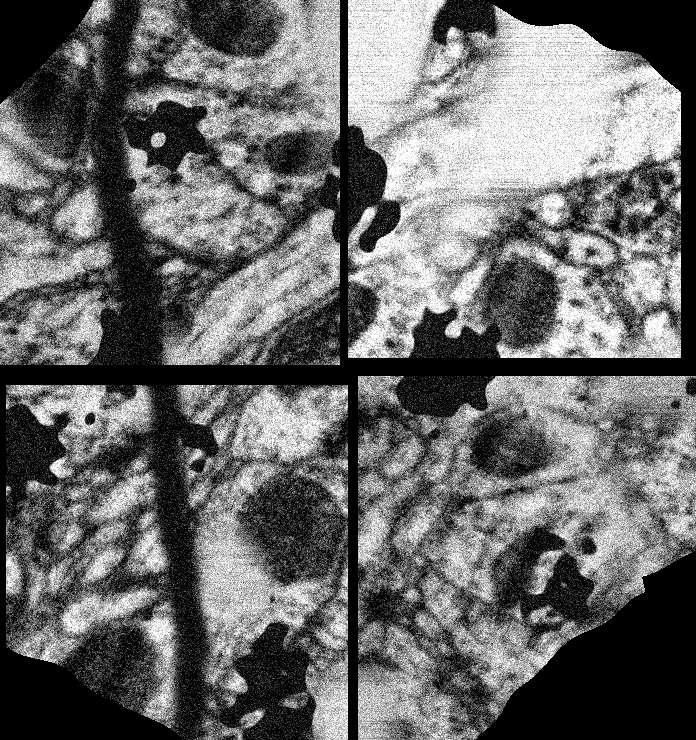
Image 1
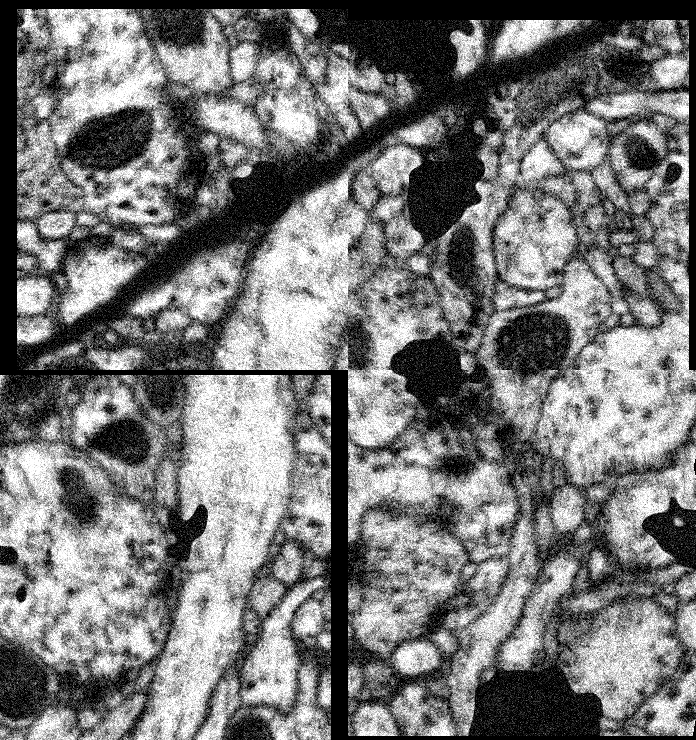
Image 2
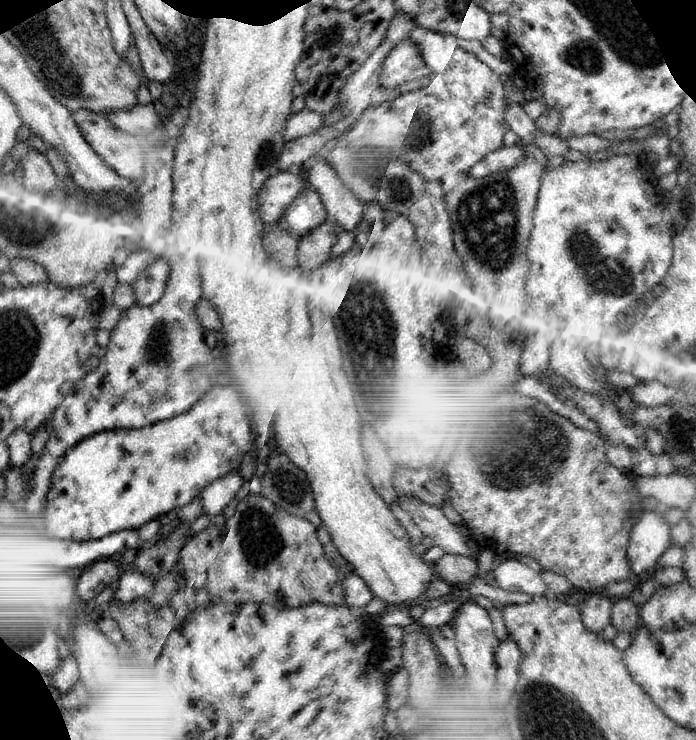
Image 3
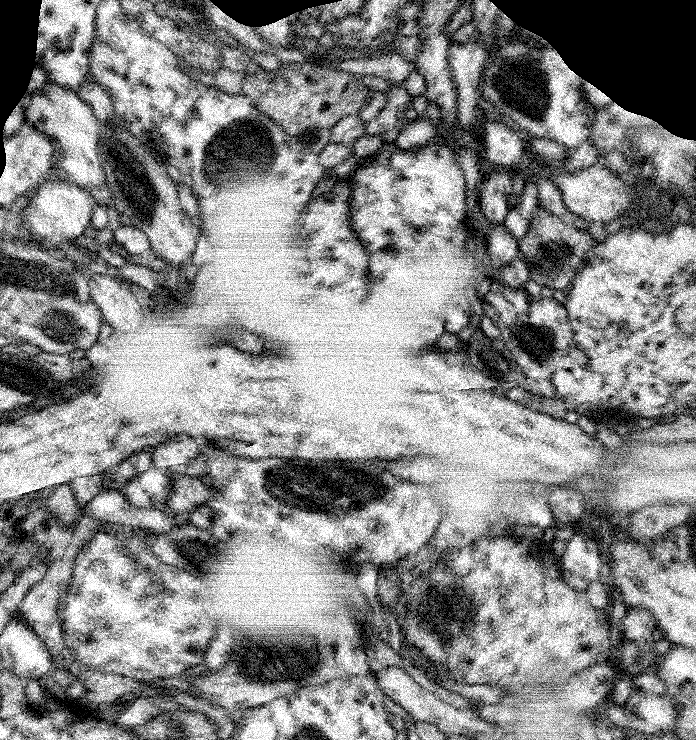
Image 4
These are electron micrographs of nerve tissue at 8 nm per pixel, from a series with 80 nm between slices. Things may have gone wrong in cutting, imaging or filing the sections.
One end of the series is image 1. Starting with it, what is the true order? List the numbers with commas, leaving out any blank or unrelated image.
1, 3, 4, 2

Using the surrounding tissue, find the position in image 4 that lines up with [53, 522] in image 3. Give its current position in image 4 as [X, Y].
[429, 151]

